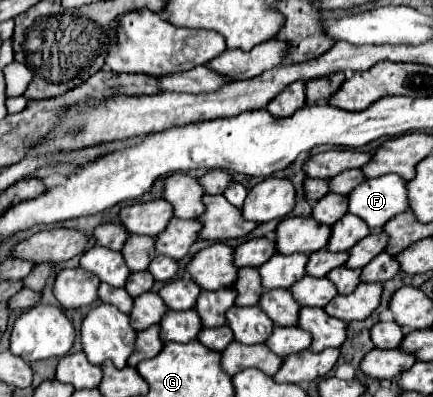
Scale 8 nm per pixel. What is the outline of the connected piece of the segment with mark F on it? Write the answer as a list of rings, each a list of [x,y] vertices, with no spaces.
[[[393,173],[365,179],[347,195],[347,199],[347,211],[361,217],[371,231],[379,231],[391,217],[409,209],[405,179]]]

